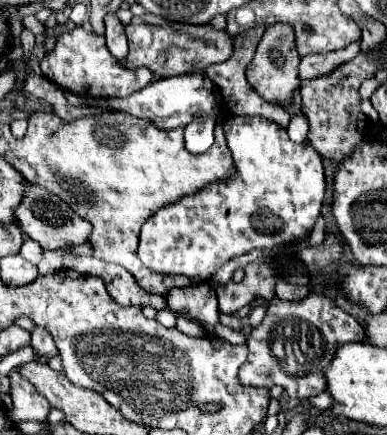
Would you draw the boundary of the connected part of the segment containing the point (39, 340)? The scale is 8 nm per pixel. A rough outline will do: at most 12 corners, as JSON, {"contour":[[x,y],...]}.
{"contour":[[36,325],[32,347],[38,355],[54,357],[58,353],[48,329]]}

